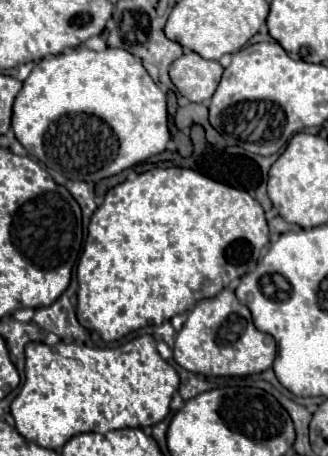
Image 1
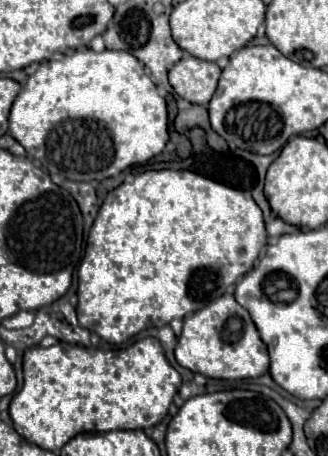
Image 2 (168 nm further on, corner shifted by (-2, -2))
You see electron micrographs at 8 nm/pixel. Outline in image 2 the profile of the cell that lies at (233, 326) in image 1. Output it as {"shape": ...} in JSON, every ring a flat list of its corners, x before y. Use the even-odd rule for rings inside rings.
{"shape":[[230,294,220,296,202,310,194,312,190,318,184,318,184,330,178,338,174,354,180,366,218,380,258,378,266,374,270,366,268,348,262,342,248,310,242,308]]}

